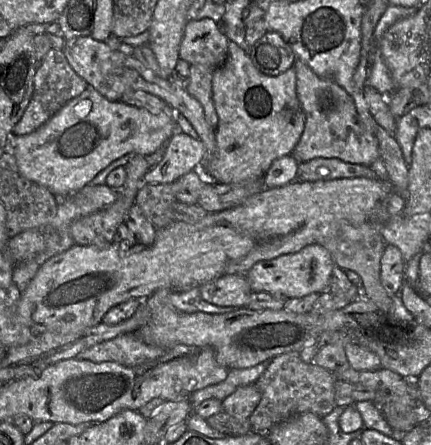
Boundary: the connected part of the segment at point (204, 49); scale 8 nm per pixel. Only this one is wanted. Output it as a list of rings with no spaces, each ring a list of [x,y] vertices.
[[[190,19],[180,43],[179,58],[190,65],[216,69],[227,59],[228,43],[229,39],[212,19]]]

